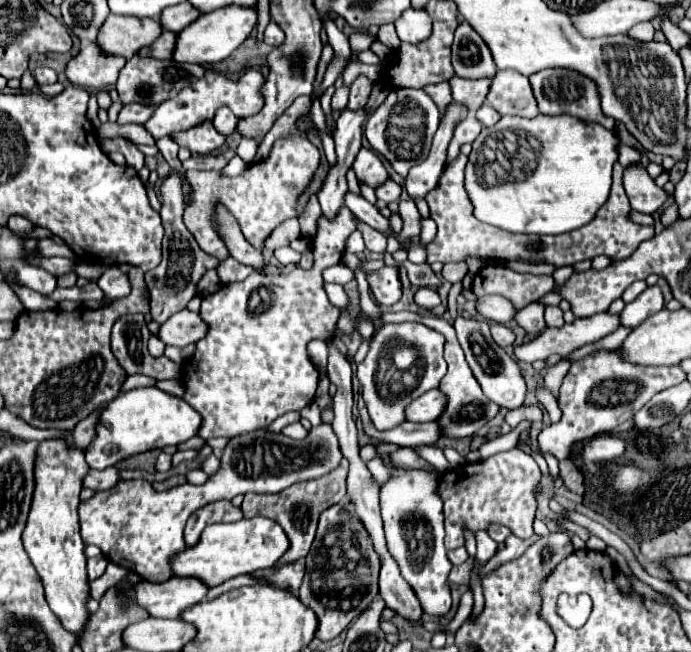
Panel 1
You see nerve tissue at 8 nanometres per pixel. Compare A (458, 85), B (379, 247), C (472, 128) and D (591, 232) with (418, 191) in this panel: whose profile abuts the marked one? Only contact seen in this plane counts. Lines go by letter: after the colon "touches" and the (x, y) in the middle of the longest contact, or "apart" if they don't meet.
A: touches (462, 105)
B: apart
C: touches (451, 138)
D: touches (437, 183)

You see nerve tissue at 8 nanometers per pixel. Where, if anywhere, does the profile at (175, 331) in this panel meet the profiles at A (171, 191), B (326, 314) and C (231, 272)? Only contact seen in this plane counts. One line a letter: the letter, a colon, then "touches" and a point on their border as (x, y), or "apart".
A: touches (172, 315)
B: touches (208, 326)
C: apart

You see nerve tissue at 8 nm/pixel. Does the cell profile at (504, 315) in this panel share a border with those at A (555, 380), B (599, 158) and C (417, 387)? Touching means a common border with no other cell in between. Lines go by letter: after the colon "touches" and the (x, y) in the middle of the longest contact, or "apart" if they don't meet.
A: apart
B: apart
C: apart

